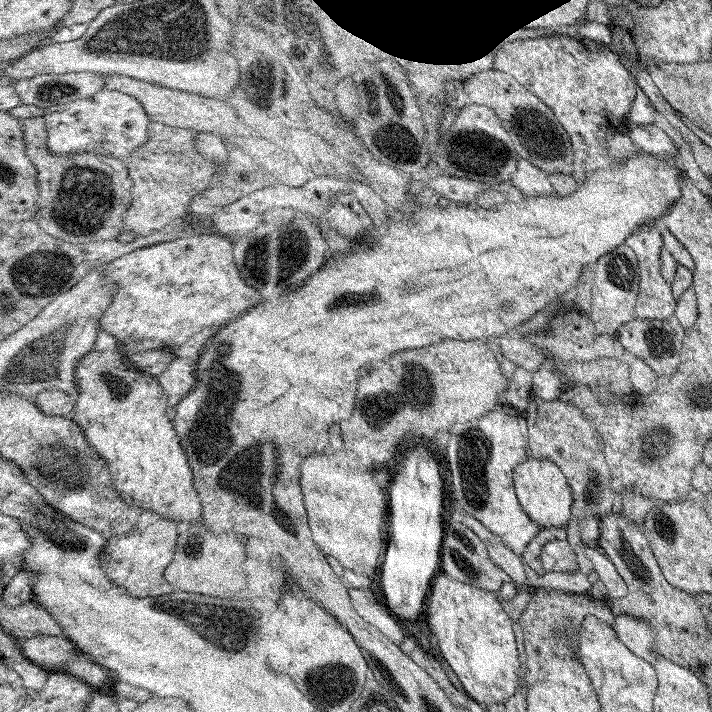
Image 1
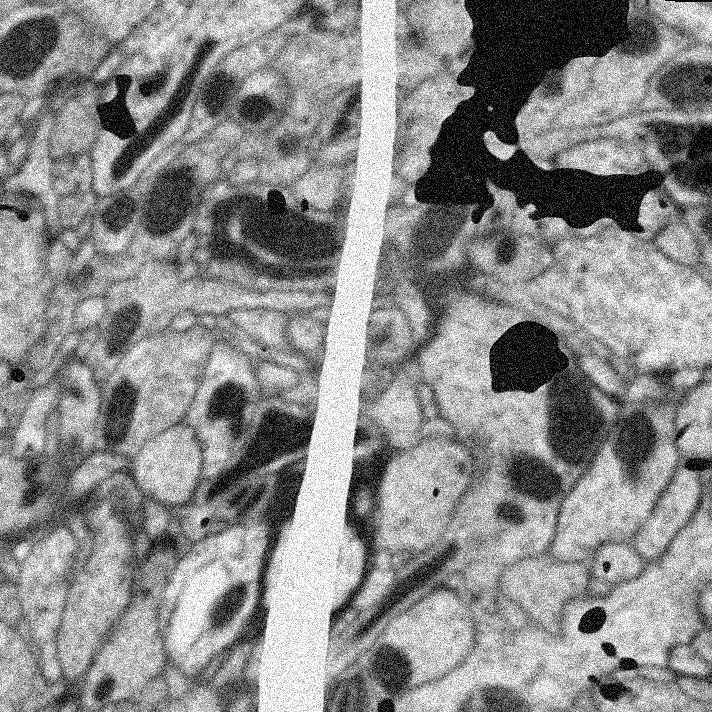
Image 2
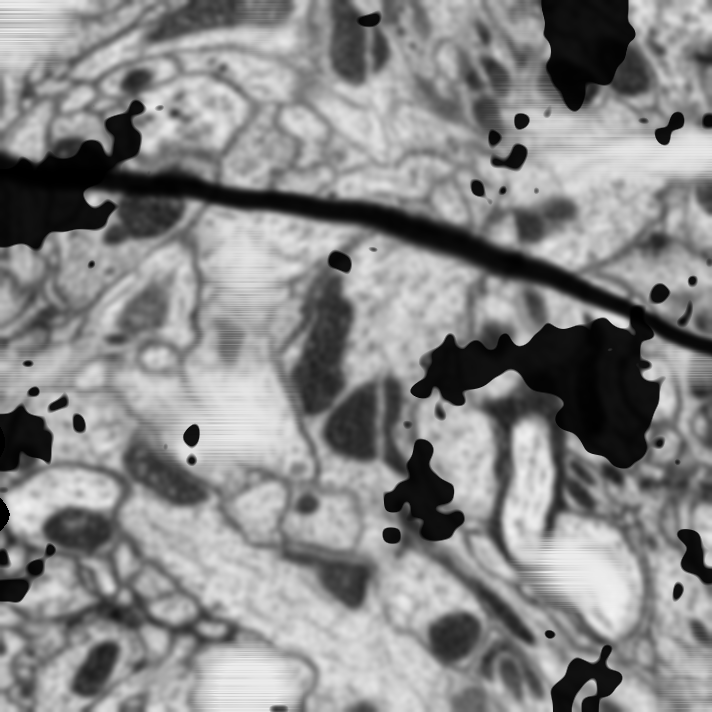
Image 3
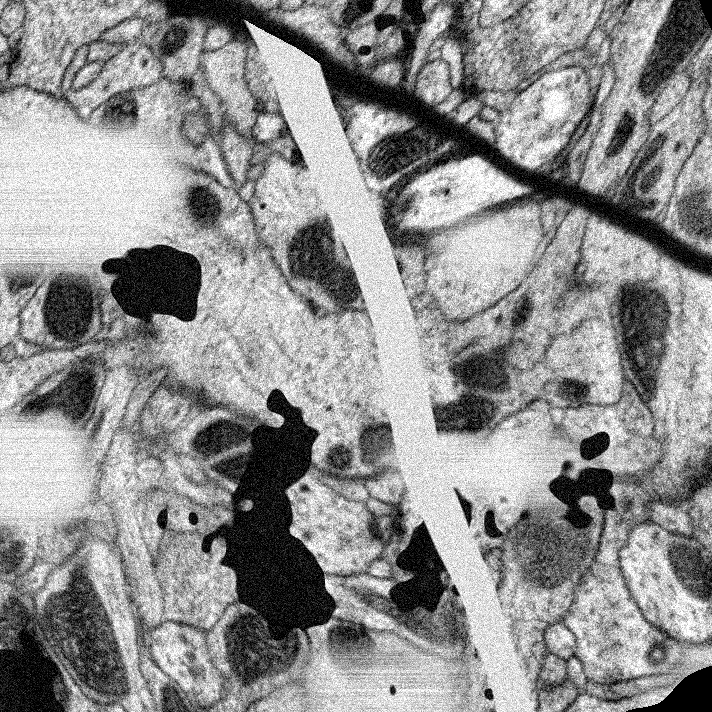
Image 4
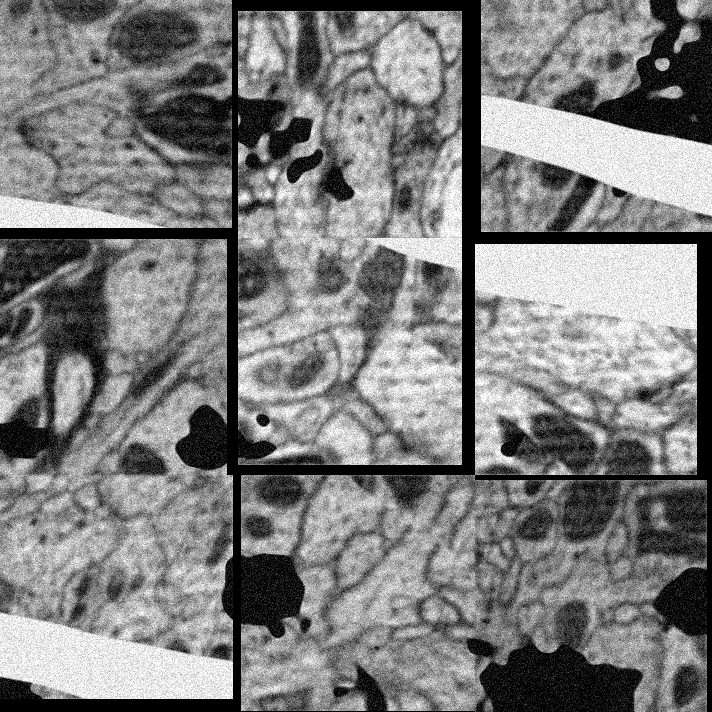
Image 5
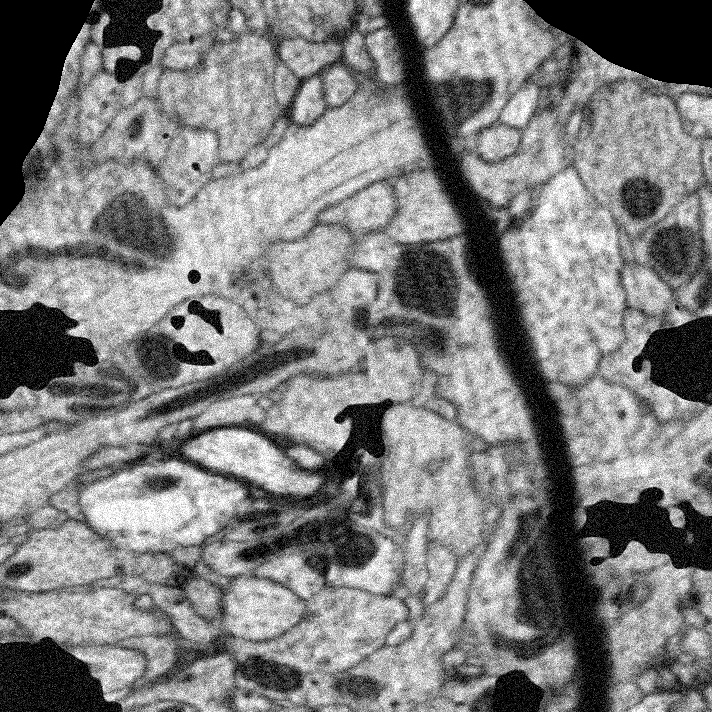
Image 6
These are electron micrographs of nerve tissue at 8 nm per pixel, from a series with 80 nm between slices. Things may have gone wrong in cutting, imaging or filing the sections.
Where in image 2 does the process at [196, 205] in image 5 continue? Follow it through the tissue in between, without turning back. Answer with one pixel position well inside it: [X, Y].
[676, 240]

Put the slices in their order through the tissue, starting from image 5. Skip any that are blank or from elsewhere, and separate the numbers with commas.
5, 2, 6, 3, 1, 4

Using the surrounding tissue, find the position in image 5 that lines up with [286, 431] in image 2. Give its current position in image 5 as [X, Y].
[38, 252]

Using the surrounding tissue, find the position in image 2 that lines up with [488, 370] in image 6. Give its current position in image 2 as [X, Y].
[478, 383]

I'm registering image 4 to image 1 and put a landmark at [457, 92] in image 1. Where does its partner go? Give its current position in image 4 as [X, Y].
[13, 345]

